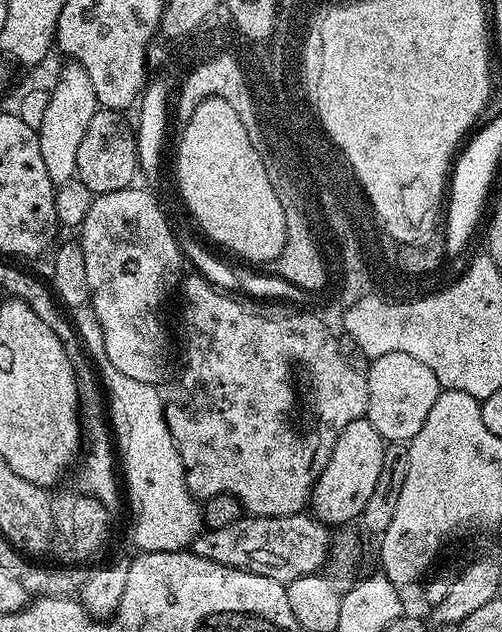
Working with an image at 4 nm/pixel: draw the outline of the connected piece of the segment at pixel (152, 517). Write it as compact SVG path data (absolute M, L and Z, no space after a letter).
M85 306L75 309L74 327L106 393L106 411L114 437L114 448L118 453L118 464L122 469L126 504L127 507L128 504L132 507L132 540L137 544L140 552L183 552L191 545L193 538L200 535L204 528L204 518L197 497L193 496L186 486L180 451L176 448L176 443L164 417L165 397L160 397L161 389L157 385L129 378L128 375L122 374L122 370L117 370L114 362L110 362L109 356L106 355L106 338L102 338L102 326L92 307Z

